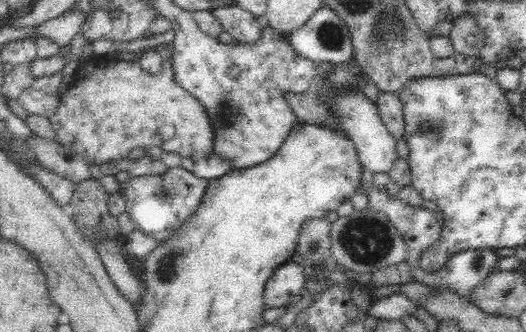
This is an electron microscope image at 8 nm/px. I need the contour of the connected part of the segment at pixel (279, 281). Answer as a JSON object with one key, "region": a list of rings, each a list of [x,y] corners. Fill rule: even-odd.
{"region":[[[290,260],[281,265],[274,273],[271,274],[264,287],[264,307],[277,308],[281,306],[289,306],[290,298],[300,294],[302,287],[305,286],[304,264],[298,265]]]}

